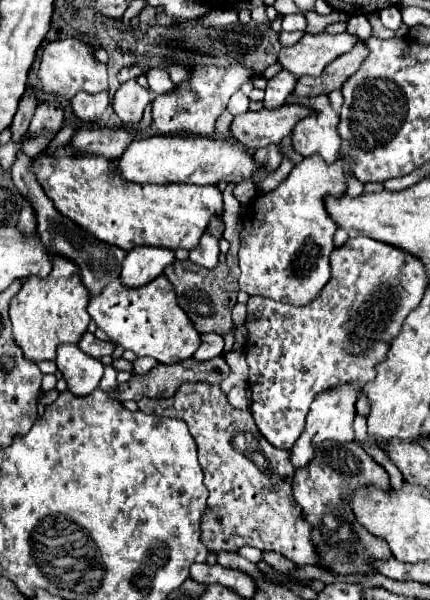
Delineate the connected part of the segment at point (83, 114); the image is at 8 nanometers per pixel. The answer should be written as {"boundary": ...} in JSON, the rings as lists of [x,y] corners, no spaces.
{"boundary":[[[79,92],[73,100],[71,100],[71,106],[73,106],[73,112],[79,120],[83,122],[99,122],[99,118],[103,116],[103,112],[107,110],[109,106],[109,96],[107,92],[99,92],[99,94],[85,94],[85,92]]]}

